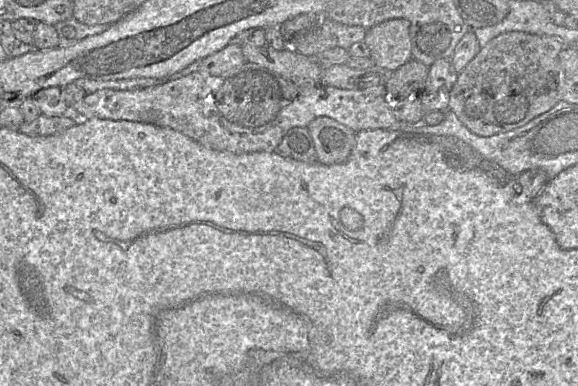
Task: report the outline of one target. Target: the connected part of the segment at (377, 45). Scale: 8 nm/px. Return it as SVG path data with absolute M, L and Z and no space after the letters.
M389 19L367 30L363 41L378 70L393 72L412 59L410 25L407 19Z

